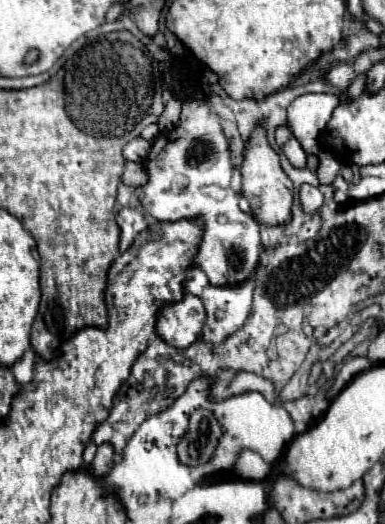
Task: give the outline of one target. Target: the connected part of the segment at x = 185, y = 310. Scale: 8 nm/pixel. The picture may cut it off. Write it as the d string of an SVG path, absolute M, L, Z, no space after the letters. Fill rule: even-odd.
M184 293L182 301L168 303L158 311L156 333L158 337L176 349L190 347L206 319L202 301L196 295Z

